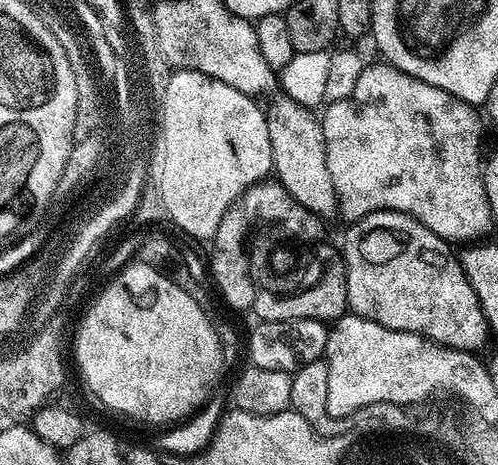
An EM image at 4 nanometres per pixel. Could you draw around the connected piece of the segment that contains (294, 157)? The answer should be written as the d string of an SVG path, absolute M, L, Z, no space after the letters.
M278 92L267 105L267 128L273 157L272 173L276 181L318 216L336 215L335 184L331 184L331 172L327 172L327 152L320 117L310 107L299 104L284 92Z

